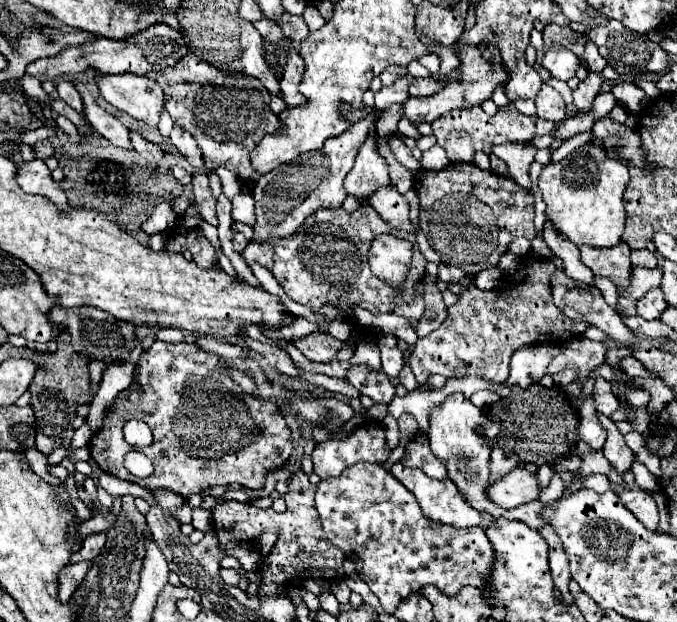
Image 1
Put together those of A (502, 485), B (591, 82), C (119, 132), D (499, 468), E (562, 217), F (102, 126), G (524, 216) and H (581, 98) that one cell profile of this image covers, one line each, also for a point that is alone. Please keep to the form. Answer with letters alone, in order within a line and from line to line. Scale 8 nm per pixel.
A
B H
C F
D
E
G

